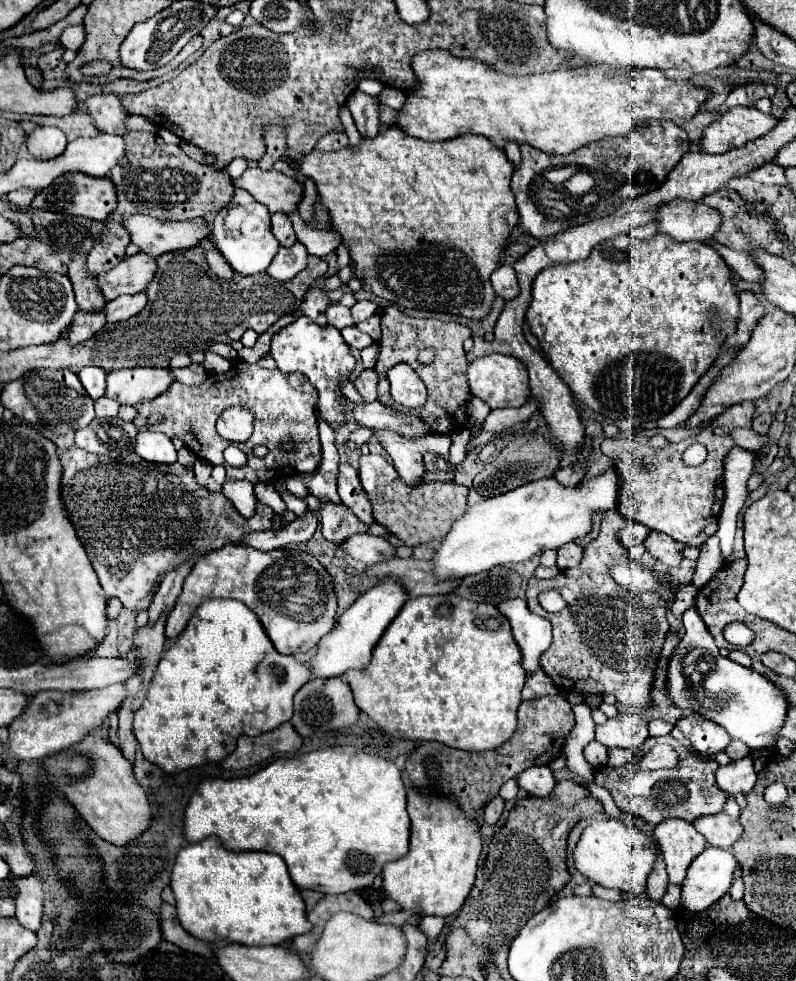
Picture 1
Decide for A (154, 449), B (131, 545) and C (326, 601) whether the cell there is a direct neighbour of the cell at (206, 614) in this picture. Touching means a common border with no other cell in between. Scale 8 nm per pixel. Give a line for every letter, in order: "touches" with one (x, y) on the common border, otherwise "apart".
A: apart
B: apart
C: touches (249, 609)

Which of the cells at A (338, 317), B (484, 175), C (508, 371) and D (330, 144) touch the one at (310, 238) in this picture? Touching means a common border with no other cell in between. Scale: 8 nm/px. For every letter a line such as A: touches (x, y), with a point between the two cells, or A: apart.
A: apart
B: touches (337, 233)
C: apart
D: apart

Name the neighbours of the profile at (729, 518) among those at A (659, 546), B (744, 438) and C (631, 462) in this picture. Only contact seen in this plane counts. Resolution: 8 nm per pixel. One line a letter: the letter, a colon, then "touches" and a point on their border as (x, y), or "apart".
A: apart
B: touches (747, 449)
C: touches (724, 489)

